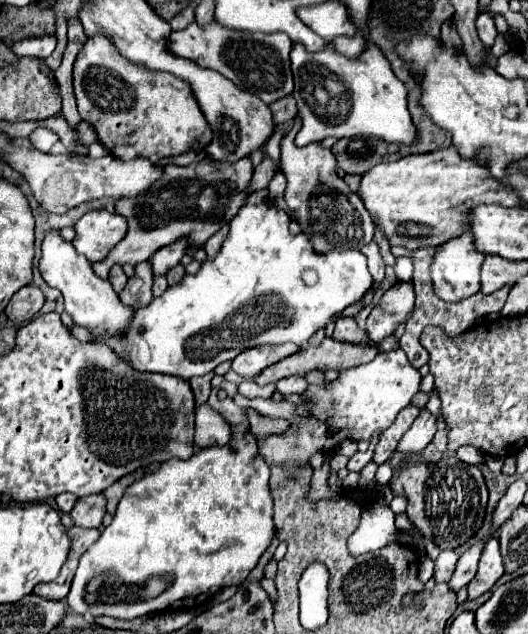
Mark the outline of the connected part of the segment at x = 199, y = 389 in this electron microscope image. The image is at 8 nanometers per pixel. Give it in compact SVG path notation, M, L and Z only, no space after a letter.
M214 372L210 374L204 374L204 376L198 376L196 380L190 378L190 386L194 390L194 398L196 398L196 406L200 406L202 402L208 400L208 394L210 394L210 378L214 376Z

